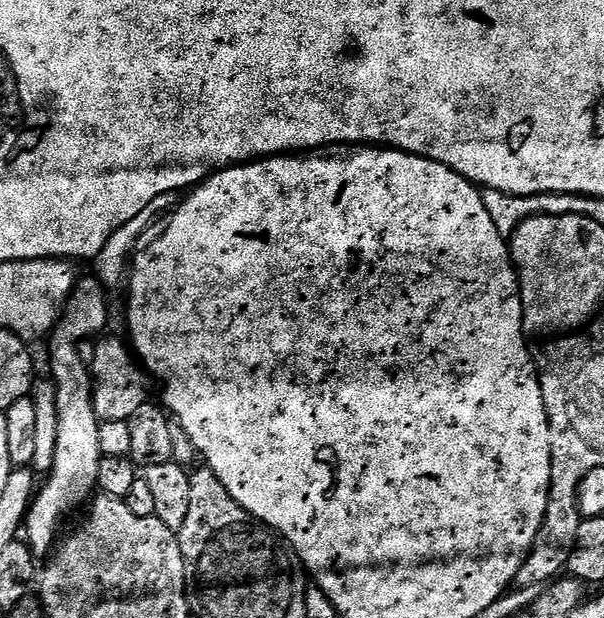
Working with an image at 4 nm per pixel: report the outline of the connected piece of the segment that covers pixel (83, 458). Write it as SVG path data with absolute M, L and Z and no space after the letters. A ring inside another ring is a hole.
M82 275L75 281L72 293L66 301L57 325L49 335L50 378L57 396L57 442L55 455L46 482L37 489L25 515L24 535L34 556L49 555L55 543L57 524L78 506L89 501L97 487L97 474L101 451L99 448L100 421L92 404L93 378L80 356L78 338L88 338L102 331L108 322L108 294L102 282L95 276Z

